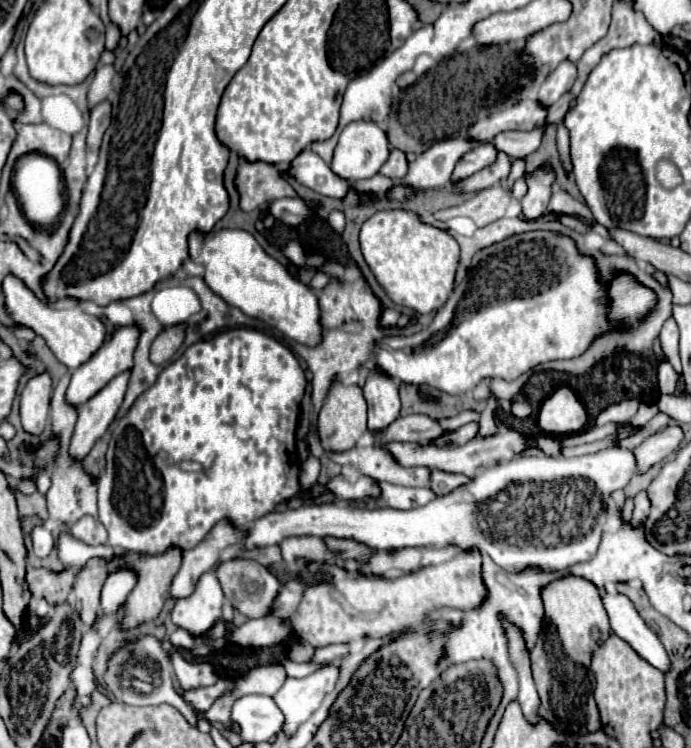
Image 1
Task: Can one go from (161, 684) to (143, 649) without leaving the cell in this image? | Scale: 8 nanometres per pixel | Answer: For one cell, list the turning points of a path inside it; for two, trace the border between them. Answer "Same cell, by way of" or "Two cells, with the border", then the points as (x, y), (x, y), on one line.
Same cell, by way of (152, 667)

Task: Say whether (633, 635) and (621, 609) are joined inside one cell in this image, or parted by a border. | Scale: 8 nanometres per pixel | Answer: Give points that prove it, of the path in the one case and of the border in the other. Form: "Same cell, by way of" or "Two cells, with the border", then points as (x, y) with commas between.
Same cell, by way of (632, 635)

